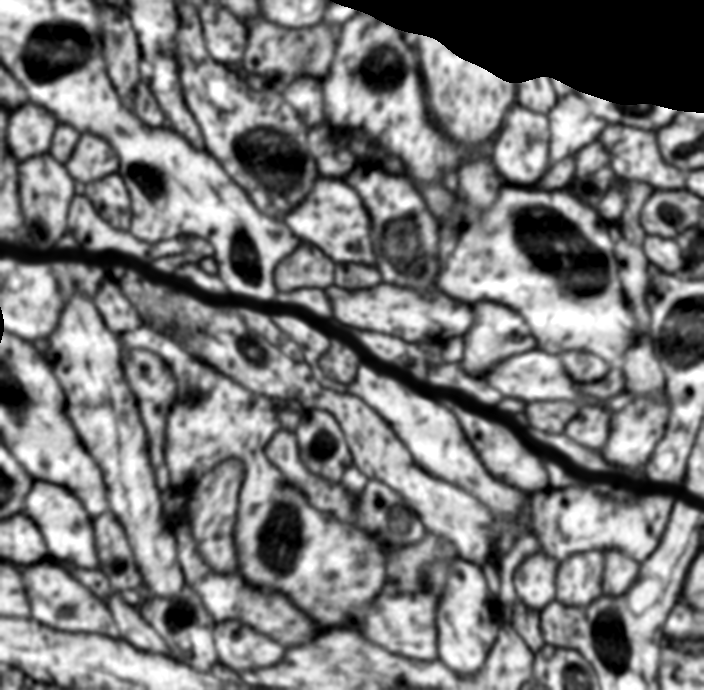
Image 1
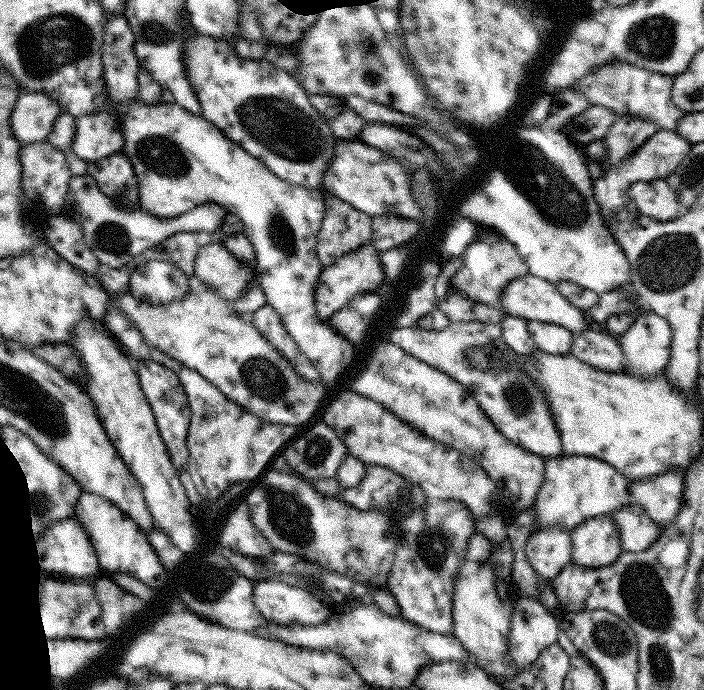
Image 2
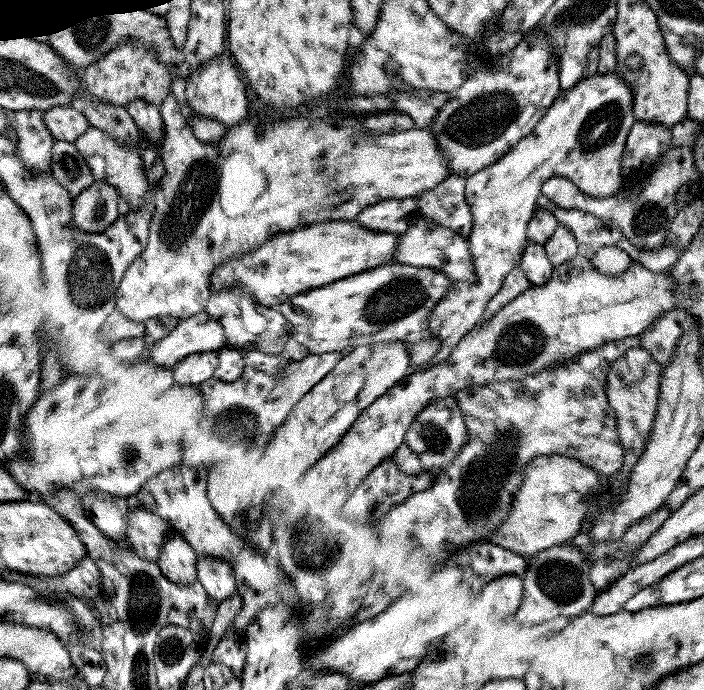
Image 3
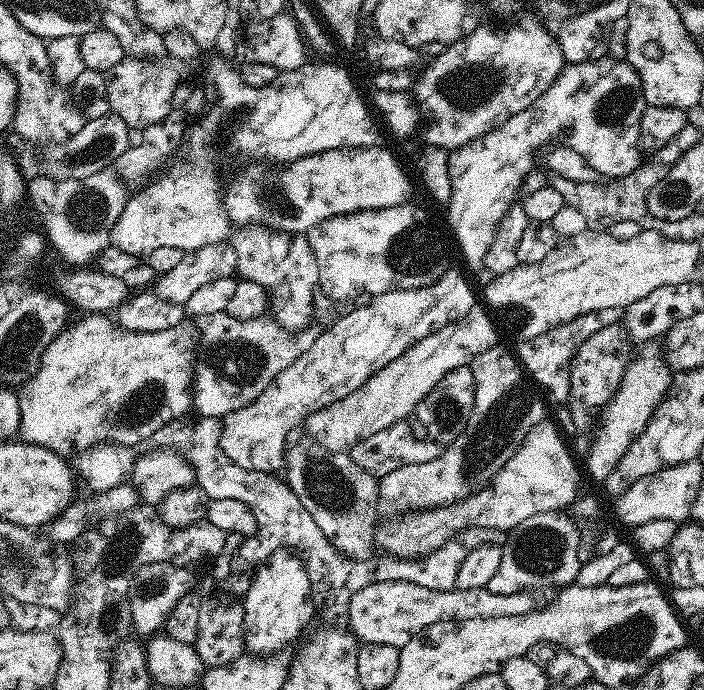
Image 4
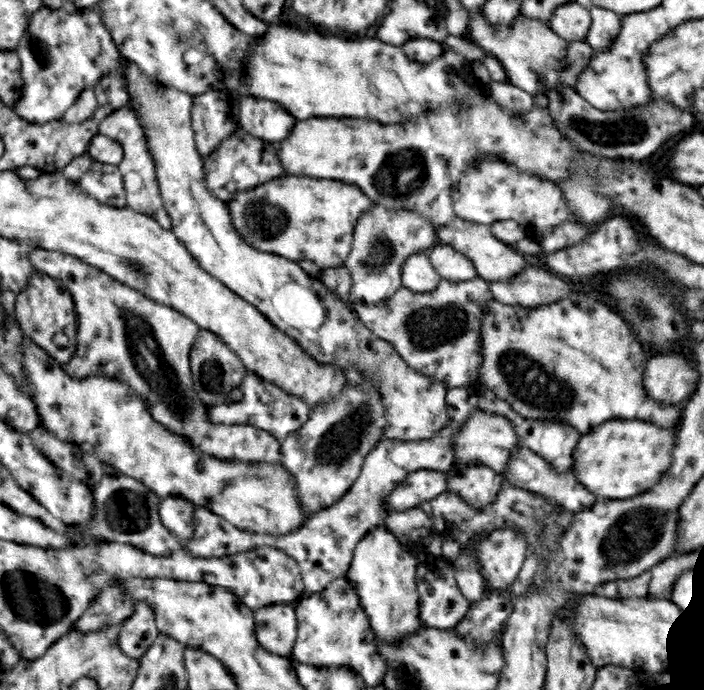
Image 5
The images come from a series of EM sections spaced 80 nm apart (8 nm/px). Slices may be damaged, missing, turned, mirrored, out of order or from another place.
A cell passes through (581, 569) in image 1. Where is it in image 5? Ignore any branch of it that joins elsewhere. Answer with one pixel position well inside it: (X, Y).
(477, 486)

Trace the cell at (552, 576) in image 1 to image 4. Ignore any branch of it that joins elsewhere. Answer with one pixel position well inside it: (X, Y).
(232, 516)

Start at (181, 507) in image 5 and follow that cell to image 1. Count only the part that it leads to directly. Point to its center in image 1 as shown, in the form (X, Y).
(235, 647)

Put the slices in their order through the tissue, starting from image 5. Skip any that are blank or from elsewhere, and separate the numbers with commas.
5, 4, 3, 2, 1

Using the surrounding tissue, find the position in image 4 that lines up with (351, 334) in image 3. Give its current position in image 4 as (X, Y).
(376, 278)

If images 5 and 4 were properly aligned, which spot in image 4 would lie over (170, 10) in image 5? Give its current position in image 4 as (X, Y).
(483, 65)

